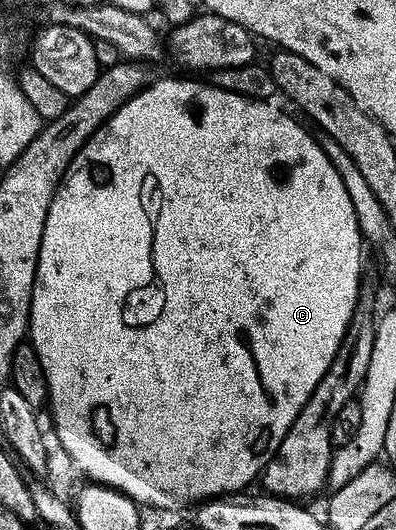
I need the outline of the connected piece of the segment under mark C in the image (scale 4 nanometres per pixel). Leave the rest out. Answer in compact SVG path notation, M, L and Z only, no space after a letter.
M184 77L184 78L188 78L188 79L164 79L164 80L162 80L162 81L161 81L161 83L159 83L159 81L156 81L156 82L153 82L153 83L152 83L152 84L151 84L151 85L150 85L150 86L149 86L149 87L148 87L148 88L147 88L147 89L145 89L145 91L143 91L143 92L142 92L142 93L138 93L138 94L137 94L137 95L135 95L135 96L134 96L134 97L133 97L133 98L132 98L132 99L131 99L131 100L130 100L130 102L128 102L128 103L123 103L123 104L122 104L122 105L121 105L121 106L120 106L120 110L119 110L119 111L117 111L117 112L116 112L116 115L115 115L115 116L114 116L114 118L113 118L113 119L109 119L109 120L108 120L108 122L107 122L107 123L105 123L105 124L104 124L104 126L103 126L103 127L101 127L101 128L100 128L100 130L99 130L99 131L97 131L97 132L96 132L96 135L95 135L95 137L93 137L93 139L92 139L92 140L90 140L90 142L89 142L89 143L87 143L87 145L85 145L85 147L84 147L84 148L83 148L83 149L82 149L82 150L81 150L81 151L80 151L80 152L79 152L79 153L78 153L78 157L77 157L77 158L76 158L76 159L75 159L75 161L74 161L74 162L73 162L73 163L72 163L72 170L71 170L71 171L69 171L69 172L68 172L68 174L67 174L67 175L65 175L65 177L64 177L64 181L63 181L63 183L61 183L61 185L60 185L60 188L59 188L59 189L58 189L58 193L57 193L57 194L56 194L56 196L55 196L55 197L54 197L54 205L50 205L50 217L49 217L49 218L48 218L48 220L47 220L47 221L46 221L46 233L45 233L45 234L44 234L44 236L43 236L43 237L42 237L42 253L41 253L41 254L40 254L40 260L39 260L39 261L38 261L38 273L37 273L37 274L36 274L36 284L35 284L35 285L34 285L34 297L33 297L33 298L32 298L32 326L31 326L31 328L30 328L30 344L31 344L31 346L32 346L32 348L34 348L34 349L35 349L35 350L36 350L36 353L37 353L37 355L38 355L38 357L39 357L39 358L40 358L40 359L41 359L41 361L42 361L42 363L43 363L43 364L44 364L44 369L45 369L45 377L47 377L47 379L48 379L48 397L49 397L49 400L50 400L50 412L51 412L51 415L52 415L52 417L53 417L53 421L54 421L54 422L56 422L56 427L57 427L57 431L58 431L58 435L59 435L59 437L60 437L60 438L61 438L61 445L62 445L62 448L63 448L63 449L66 449L66 453L68 453L68 454L69 454L69 455L70 455L70 457L71 457L71 458L72 458L72 465L73 465L73 468L75 468L75 470L76 470L76 471L77 471L77 472L79 472L79 474L80 474L80 471L81 471L81 473L82 473L82 474L84 474L84 475L85 475L85 477L86 477L86 478L88 478L88 479L85 479L85 480L88 480L88 481L91 481L91 482L92 482L92 483L93 483L93 484L96 484L96 485L99 485L99 486L101 486L101 487L111 487L111 488L112 488L112 490L114 490L114 491L121 491L121 493L123 493L123 494L124 494L124 495L125 495L125 496L126 496L126 497L130 497L130 498L131 498L131 499L133 499L133 500L134 500L134 502L136 502L136 503L137 503L137 504L138 504L138 505L139 505L139 506L140 506L140 507L141 507L141 508L144 508L144 509L147 509L147 507L157 507L157 509L158 509L158 510L160 510L160 511L172 511L172 510L174 510L174 509L175 509L175 507L184 507L184 506L186 506L186 505L187 505L187 503L194 503L194 504L193 504L193 505L200 505L200 504L202 504L202 503L204 503L204 502L205 502L205 501L207 501L207 500L213 500L213 499L218 499L218 498L221 498L221 497L223 497L223 496L235 496L235 495L238 495L238 494L241 494L241 493L244 493L244 492L247 492L247 491L248 491L248 490L249 490L249 488L247 488L247 487L248 487L248 486L250 486L250 485L251 485L251 483L252 483L252 482L254 482L254 481L255 481L255 479L256 479L256 482L257 482L257 480L259 480L259 479L260 479L260 478L261 478L261 476L263 476L263 473L264 473L264 471L265 471L265 469L267 469L267 467L268 467L268 466L270 466L270 464L272 464L272 459L273 459L273 458L274 458L274 456L276 456L276 454L277 454L277 453L278 453L278 449L279 449L279 448L280 448L280 446L281 446L281 445L282 445L282 441L286 441L286 437L287 437L287 436L288 436L288 434L289 434L289 433L290 433L290 429L291 429L291 428L292 428L292 426L293 426L293 425L294 425L294 421L298 421L298 417L299 417L299 416L300 416L300 414L301 414L301 413L302 413L302 409L306 409L306 405L307 405L307 404L308 404L308 402L309 402L309 401L310 401L310 397L314 397L314 389L318 389L318 385L322 385L322 377L326 377L326 373L327 373L327 372L328 372L328 370L329 370L329 369L330 369L330 365L334 365L334 357L338 357L338 349L339 349L339 348L340 348L340 346L341 346L341 345L342 345L342 341L343 341L343 340L344 340L344 338L345 338L345 337L346 337L346 333L347 333L347 332L348 332L348 327L349 327L349 325L351 325L351 324L352 324L352 321L353 321L353 319L355 319L355 318L357 318L357 315L358 315L358 311L356 311L356 306L358 306L358 308L359 308L359 307L360 307L360 306L361 306L361 303L362 303L362 302L361 302L361 299L360 299L360 293L361 293L361 290L362 290L362 282L361 282L361 283L360 283L360 278L362 278L362 277L363 277L363 275L364 275L364 250L366 250L366 244L365 244L365 242L364 242L364 235L363 235L363 233L362 233L362 232L361 232L361 231L360 231L360 226L359 226L359 225L358 225L358 213L354 213L354 201L350 201L350 193L346 193L346 185L342 185L342 177L341 177L341 176L340 176L340 174L339 174L339 173L338 173L338 169L334 169L334 165L333 165L333 164L332 164L332 162L331 162L331 161L330 161L330 157L326 157L326 153L325 153L325 152L324 152L324 149L323 149L323 146L322 146L322 143L321 143L321 140L320 140L320 139L319 139L319 138L318 138L318 139L317 139L317 140L316 140L316 139L315 139L315 137L314 137L314 136L312 136L312 135L311 135L311 133L310 133L310 132L308 132L308 131L307 131L307 129L306 129L306 128L304 128L304 127L303 127L303 125L302 125L302 124L300 124L300 123L299 123L299 121L298 121L298 119L299 119L299 118L296 118L296 117L293 117L293 116L292 116L292 115L291 115L291 114L288 114L288 113L286 113L286 112L280 112L280 111L279 111L279 109L277 109L277 108L276 108L276 105L275 105L275 104L273 104L273 103L272 103L272 102L271 102L271 101L265 101L265 100L263 100L263 99L247 99L247 98L246 98L246 97L242 97L242 96L241 96L241 95L235 95L235 94L234 94L234 93L230 93L230 92L229 92L229 91L223 91L223 89L222 89L222 88L221 88L221 87L214 87L214 86L212 86L212 84L211 84L211 82L208 82L208 81L204 81L204 83L195 83L195 81L194 81L194 80L192 80L192 79L195 79L195 78L192 78L192 77Z

